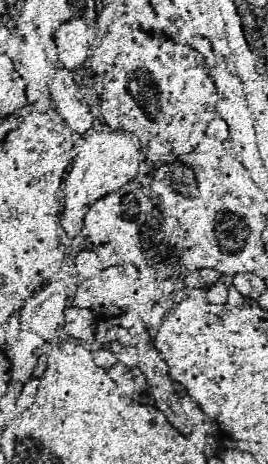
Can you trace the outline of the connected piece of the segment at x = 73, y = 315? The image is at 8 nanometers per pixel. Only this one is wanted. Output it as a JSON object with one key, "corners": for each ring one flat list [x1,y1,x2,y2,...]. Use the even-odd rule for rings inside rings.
{"corners":[[68,307,64,317,66,333,76,341,86,341,94,333,94,319,88,309,76,309]]}

